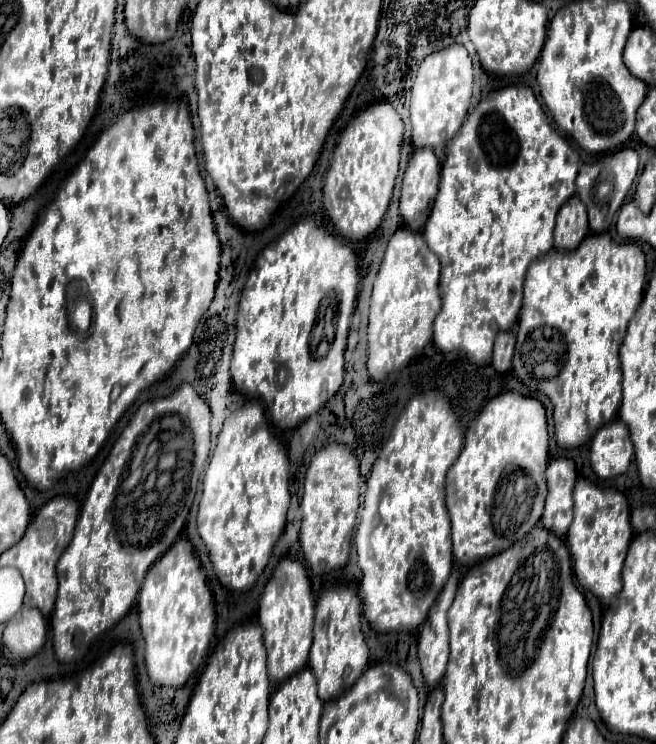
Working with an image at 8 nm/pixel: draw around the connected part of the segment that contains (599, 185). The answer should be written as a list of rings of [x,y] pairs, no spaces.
[[[625,147],[621,151],[609,153],[605,157],[601,157],[597,163],[581,167],[581,171],[577,175],[577,187],[579,187],[577,193],[579,193],[581,201],[587,205],[591,231],[601,233],[601,231],[609,229],[615,213],[619,211],[619,207],[623,205],[625,197],[631,191],[631,185],[633,185],[633,179],[637,175],[637,169],[639,169],[639,155],[631,147]]]

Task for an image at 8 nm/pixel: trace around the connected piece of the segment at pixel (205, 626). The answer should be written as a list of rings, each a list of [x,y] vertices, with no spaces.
[[[181,537],[161,555],[145,575],[137,599],[141,633],[145,639],[145,665],[157,685],[181,687],[201,665],[214,636],[215,609],[211,591],[203,579],[193,545]]]

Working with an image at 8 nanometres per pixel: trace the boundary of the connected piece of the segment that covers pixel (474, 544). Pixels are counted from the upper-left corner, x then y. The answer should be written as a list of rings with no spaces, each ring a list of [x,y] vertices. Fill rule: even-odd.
[[[517,391],[499,393],[471,421],[465,447],[459,459],[447,471],[445,503],[451,517],[453,555],[459,563],[475,565],[485,557],[493,557],[523,539],[541,519],[547,497],[545,469],[549,463],[549,433],[545,405],[535,397],[523,397]]]

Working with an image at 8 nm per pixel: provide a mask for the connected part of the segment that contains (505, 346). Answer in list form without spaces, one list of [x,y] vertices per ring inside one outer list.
[[[513,331],[497,333],[497,337],[495,337],[495,349],[493,349],[493,367],[499,373],[511,369],[513,349],[515,349],[515,333]]]

